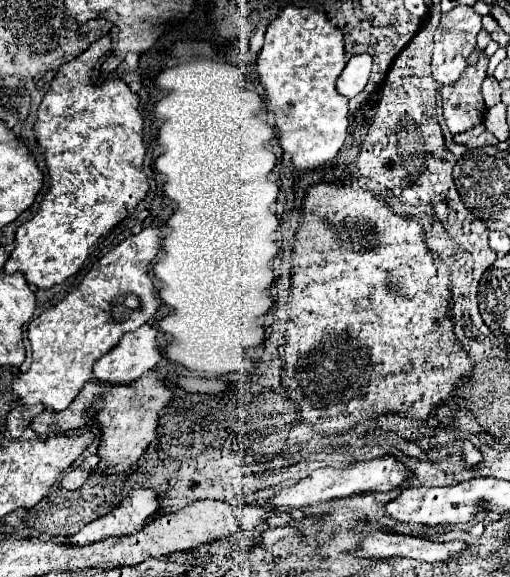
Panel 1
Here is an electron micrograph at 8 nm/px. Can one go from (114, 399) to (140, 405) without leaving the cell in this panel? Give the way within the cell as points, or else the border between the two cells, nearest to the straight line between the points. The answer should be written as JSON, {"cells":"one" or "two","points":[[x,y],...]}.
{"cells":"one","points":[[126,404]]}

